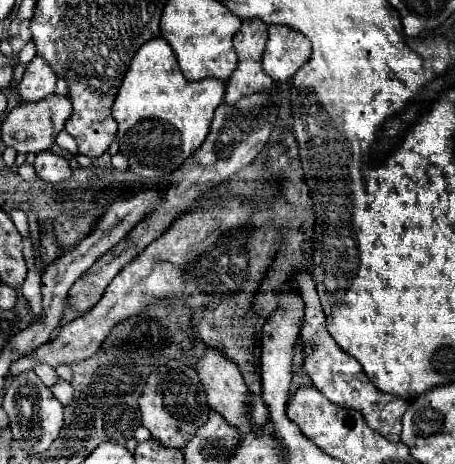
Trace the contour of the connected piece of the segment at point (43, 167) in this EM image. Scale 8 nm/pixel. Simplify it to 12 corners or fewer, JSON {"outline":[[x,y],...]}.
{"outline":[[51,151],[37,153],[37,177],[61,183],[71,177],[69,161]]}

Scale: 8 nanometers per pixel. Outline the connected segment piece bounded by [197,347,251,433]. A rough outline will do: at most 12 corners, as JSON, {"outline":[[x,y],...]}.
{"outline":[[207,347],[197,363],[207,403],[245,433],[247,385],[237,365]]}

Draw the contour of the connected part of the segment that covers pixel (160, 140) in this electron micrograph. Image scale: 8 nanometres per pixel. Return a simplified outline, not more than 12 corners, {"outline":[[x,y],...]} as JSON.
{"outline":[[163,37],[113,103],[129,171],[159,179],[205,141],[221,79],[187,81]]}

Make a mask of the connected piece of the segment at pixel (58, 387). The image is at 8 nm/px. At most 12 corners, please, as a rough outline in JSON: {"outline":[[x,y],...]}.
{"outline":[[57,379],[49,389],[63,405],[69,405],[73,389],[67,381]]}

